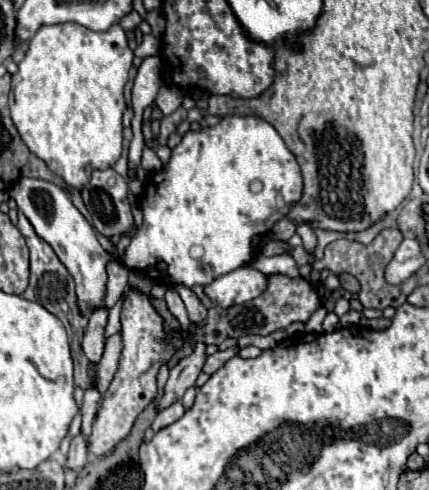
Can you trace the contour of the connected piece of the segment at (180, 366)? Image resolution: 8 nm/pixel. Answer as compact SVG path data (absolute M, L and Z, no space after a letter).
M197 343L193 353L185 359L181 359L173 369L171 369L171 375L165 383L165 389L163 389L163 395L157 399L157 411L163 411L167 409L169 405L173 405L175 401L181 401L183 393L195 385L195 379L197 375L201 373L203 369L203 363L205 363L207 355L205 355L205 345L203 343Z

